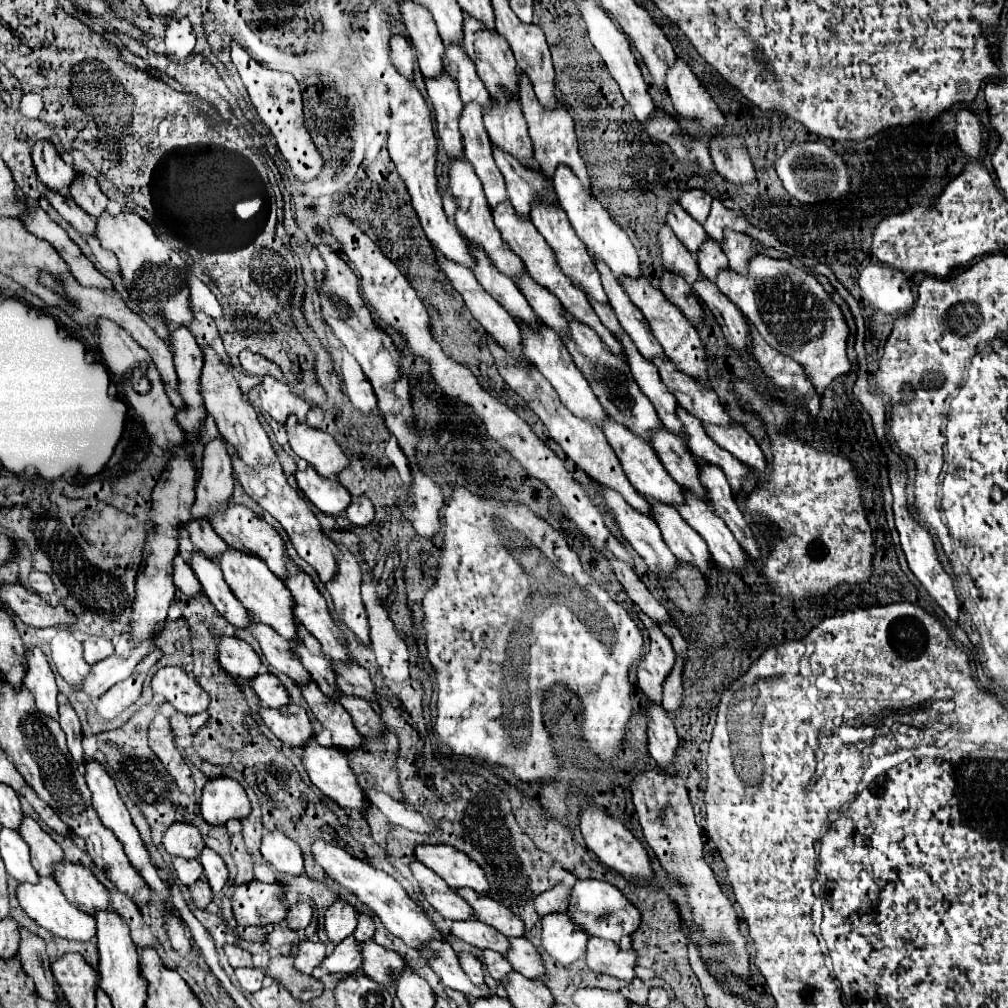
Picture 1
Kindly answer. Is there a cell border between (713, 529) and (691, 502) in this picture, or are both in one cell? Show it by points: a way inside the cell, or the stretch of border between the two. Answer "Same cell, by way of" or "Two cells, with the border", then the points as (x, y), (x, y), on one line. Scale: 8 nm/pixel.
Same cell, by way of (697, 518)

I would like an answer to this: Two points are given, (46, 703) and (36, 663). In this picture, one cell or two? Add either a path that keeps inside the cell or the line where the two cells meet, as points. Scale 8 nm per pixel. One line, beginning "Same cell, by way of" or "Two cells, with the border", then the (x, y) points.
Same cell, by way of (43, 682)

